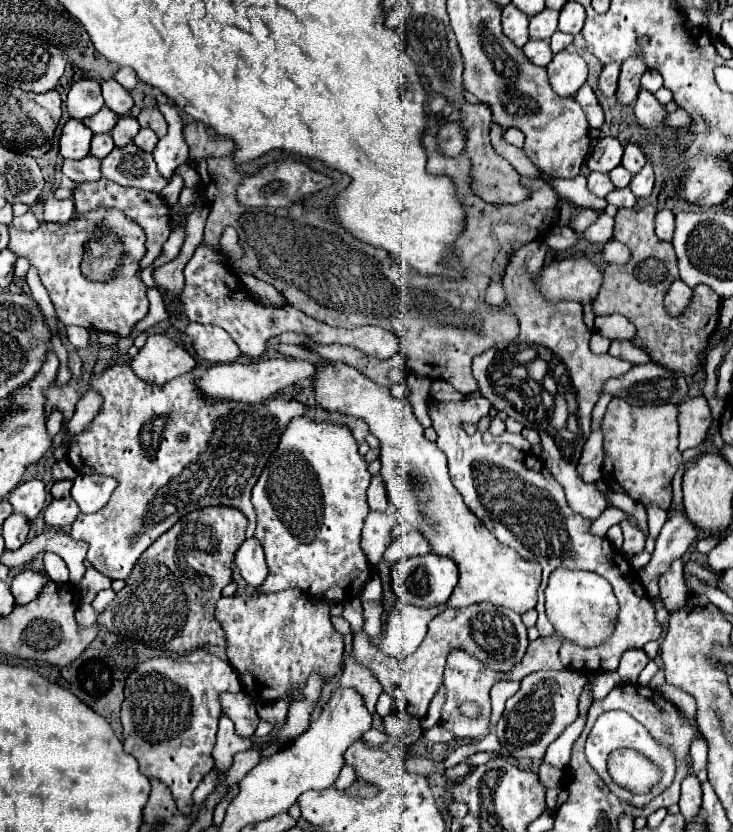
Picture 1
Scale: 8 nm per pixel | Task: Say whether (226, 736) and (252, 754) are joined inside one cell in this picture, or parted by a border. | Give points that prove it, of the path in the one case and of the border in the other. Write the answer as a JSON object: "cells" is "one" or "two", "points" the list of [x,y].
{"cells":"two","points":[[226,789],[227,772],[230,770],[230,767],[232,767],[232,763],[235,759],[236,753],[241,753],[253,748]]}

